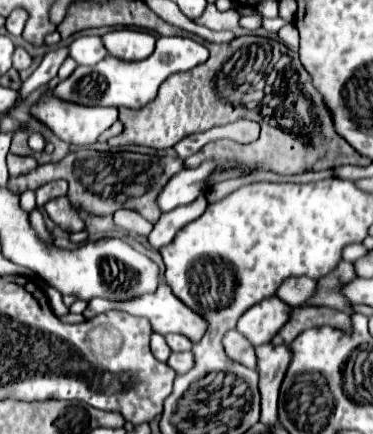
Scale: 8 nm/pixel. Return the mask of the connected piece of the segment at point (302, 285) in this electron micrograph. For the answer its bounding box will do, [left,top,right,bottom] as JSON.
[277,278,315,306]

